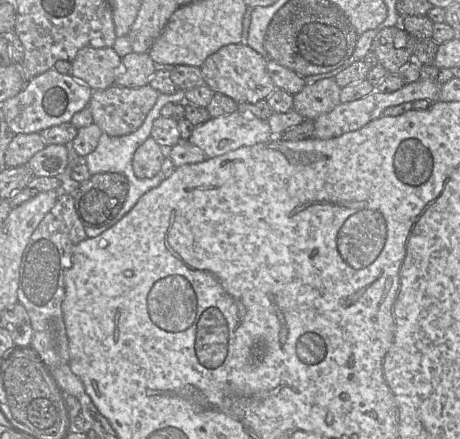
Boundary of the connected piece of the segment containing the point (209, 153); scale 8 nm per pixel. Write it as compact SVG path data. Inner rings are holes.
M237 110L195 126L187 140L202 149L207 158L213 158L242 146L267 142L272 138L275 137L272 136L267 120Z

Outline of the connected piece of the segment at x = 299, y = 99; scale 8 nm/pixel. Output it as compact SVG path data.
M334 78L322 79L293 95L293 110L304 120L314 120L333 110L340 102L341 88Z

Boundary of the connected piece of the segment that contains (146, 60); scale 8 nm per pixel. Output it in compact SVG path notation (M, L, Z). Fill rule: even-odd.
M133 51L122 58L122 68L117 73L114 84L130 88L144 86L155 71L154 61L148 52Z

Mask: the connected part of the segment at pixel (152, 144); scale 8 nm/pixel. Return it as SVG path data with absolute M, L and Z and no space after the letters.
M149 136L135 151L132 160L136 177L152 178L161 169L167 151Z

